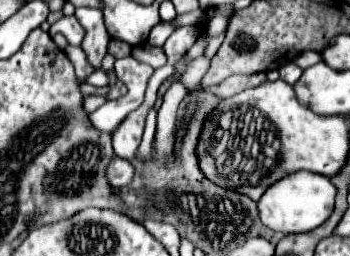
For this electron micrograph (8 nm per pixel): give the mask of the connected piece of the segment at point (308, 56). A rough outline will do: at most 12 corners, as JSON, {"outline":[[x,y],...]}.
{"outline":[[304,51],[294,59],[302,69],[322,61],[320,53]]}

